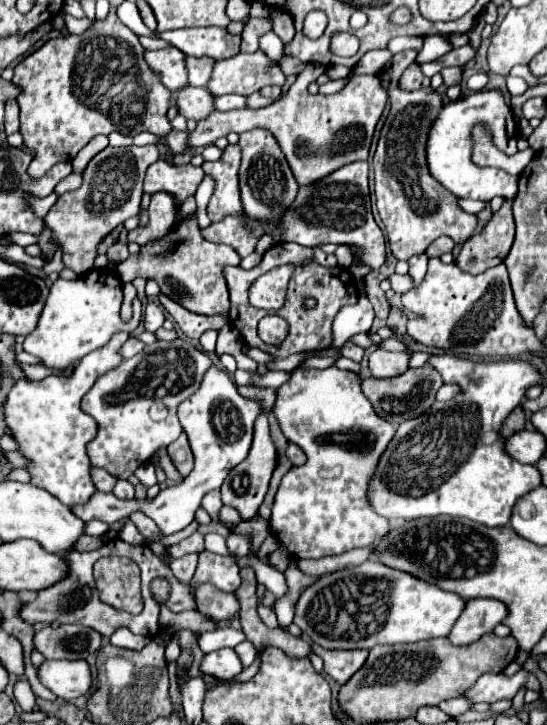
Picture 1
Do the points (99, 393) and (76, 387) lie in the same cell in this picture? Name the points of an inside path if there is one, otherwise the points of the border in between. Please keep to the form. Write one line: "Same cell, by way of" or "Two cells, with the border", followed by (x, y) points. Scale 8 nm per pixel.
Two cells, with the border (96, 421), (90, 415), (83, 413), (80, 404), (85, 393), (97, 381), (98, 376), (104, 375), (111, 368)

